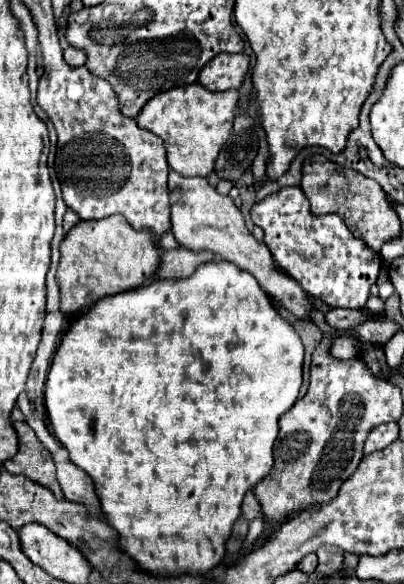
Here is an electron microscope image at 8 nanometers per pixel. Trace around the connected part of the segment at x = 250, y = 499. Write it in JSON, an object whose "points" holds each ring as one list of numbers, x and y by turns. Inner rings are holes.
{"points":[[252,491,246,493,244,497,244,503,242,503,242,517,246,521,252,521,254,517,258,517,258,503,256,503,256,497,252,495]]}

